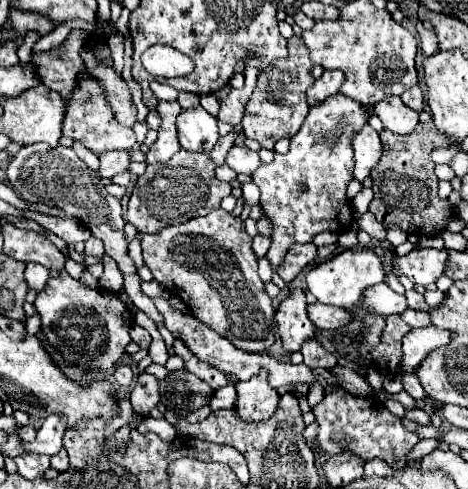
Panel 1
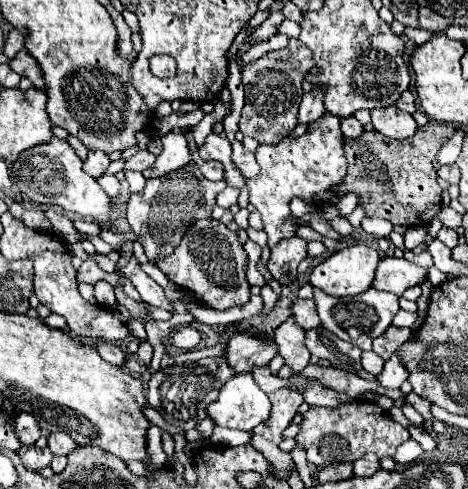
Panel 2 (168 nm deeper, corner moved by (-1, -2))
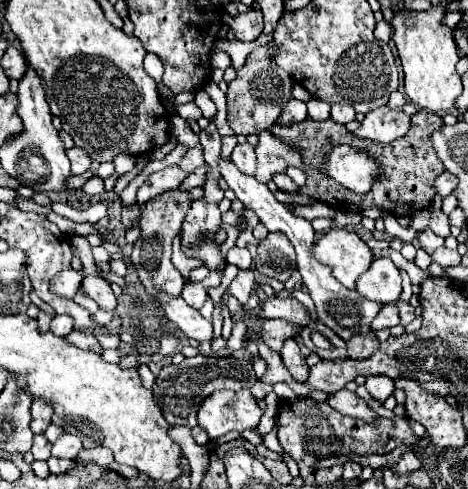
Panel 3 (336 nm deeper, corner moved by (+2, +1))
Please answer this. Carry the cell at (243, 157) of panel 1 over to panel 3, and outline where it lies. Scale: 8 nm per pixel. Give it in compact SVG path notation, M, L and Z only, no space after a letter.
M248 142L238 144L238 146L234 148L234 152L232 152L232 162L236 164L236 168L238 168L240 172L254 176L254 172L256 172L256 154L254 154L254 148L252 148Z

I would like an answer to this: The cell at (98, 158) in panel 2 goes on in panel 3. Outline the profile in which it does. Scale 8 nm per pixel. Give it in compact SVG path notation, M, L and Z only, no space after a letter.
M76 146L70 148L70 150L66 150L66 156L70 158L72 174L84 174L90 168L90 164L92 164L92 160L88 158L88 154L82 148L76 148Z

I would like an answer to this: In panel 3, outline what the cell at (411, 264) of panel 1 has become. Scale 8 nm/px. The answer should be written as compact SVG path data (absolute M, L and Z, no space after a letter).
M376 258L360 280L356 280L356 292L368 300L392 304L402 292L400 270L390 258Z

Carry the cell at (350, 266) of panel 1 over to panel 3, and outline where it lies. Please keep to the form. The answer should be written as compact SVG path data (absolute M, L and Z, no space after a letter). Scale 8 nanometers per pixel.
M332 228L312 248L314 258L332 270L332 276L346 288L356 288L356 280L372 264L372 250L346 228Z

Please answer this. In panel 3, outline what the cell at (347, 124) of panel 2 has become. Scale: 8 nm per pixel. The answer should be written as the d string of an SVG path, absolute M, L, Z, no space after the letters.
M332 104L332 120L338 124L346 124L354 120L356 112L348 104Z

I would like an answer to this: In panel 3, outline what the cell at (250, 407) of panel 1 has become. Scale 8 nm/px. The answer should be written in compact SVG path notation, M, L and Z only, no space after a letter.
M220 390L220 392L212 392L212 396L202 400L198 408L198 426L208 432L210 440L216 440L232 430L244 432L246 428L256 428L260 422L260 416L262 416L262 410L258 408L258 402L250 390L240 390L240 392Z

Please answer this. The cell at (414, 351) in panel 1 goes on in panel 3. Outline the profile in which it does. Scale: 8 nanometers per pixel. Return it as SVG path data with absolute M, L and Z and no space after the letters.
M368 376L366 378L366 390L370 396L378 402L384 402L394 392L394 380L386 376Z

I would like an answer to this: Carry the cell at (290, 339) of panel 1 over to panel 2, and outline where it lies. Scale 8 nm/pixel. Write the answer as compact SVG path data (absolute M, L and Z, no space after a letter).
M289 317L273 331L273 339L277 343L279 355L293 369L293 373L303 371L309 363L309 351L305 347L305 329L301 329L299 323Z

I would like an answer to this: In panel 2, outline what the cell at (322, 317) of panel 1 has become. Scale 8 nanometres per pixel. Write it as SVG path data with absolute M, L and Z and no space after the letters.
M295 299L291 307L291 315L297 319L297 323L303 329L317 329L321 325L321 319L315 311L315 301L313 299Z

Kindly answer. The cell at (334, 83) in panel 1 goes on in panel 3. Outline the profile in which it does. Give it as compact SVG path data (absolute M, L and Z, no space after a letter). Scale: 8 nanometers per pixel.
M290 100L286 106L284 106L284 112L280 114L280 120L276 120L276 124L280 126L290 126L290 124L298 124L306 118L306 104L300 102L300 100Z

